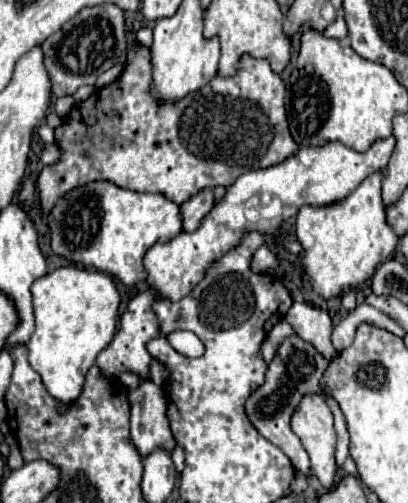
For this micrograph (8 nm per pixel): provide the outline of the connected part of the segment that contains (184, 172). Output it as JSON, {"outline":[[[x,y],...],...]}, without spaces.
{"outline":[[[135,43],[127,51],[127,63],[121,77],[111,85],[97,89],[89,99],[81,101],[79,107],[75,105],[55,129],[55,141],[61,157],[55,165],[45,165],[37,177],[43,217],[51,213],[59,197],[63,197],[67,191],[93,181],[109,181],[131,191],[163,193],[181,205],[203,187],[229,187],[239,175],[259,167],[279,165],[299,151],[299,145],[293,141],[287,125],[285,85],[265,59],[253,59],[245,55],[239,59],[235,75],[215,75],[201,89],[175,103],[161,105],[155,103],[151,93],[151,73],[151,49]]]}

